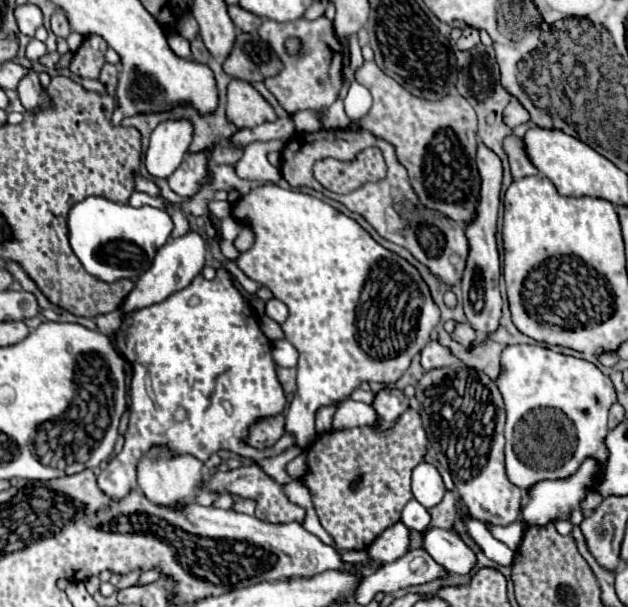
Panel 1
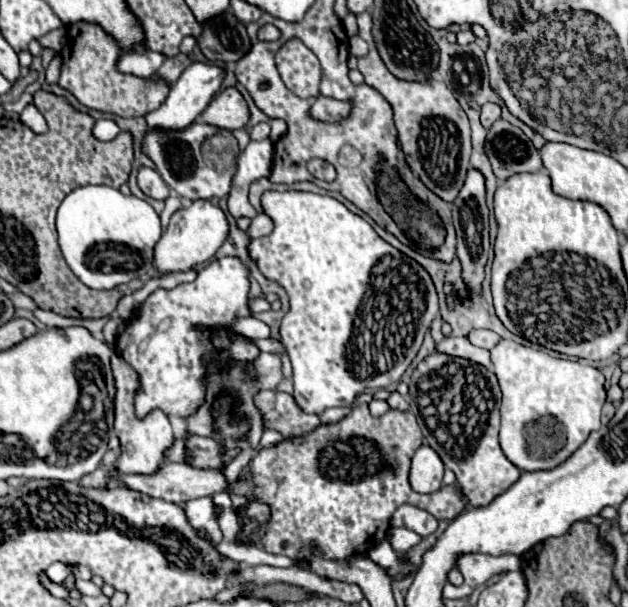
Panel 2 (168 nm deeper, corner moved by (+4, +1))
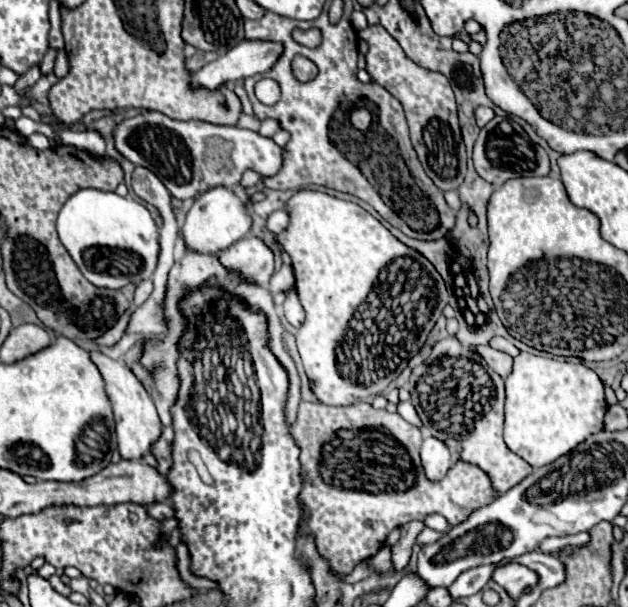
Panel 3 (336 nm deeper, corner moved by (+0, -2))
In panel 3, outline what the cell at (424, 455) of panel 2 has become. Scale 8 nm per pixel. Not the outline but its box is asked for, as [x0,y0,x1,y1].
[420,437,452,483]

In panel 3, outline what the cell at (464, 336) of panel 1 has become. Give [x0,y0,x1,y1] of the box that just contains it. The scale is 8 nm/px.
[490,337,520,355]

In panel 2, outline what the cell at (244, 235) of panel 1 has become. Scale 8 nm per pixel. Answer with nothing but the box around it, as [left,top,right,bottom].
[248,212,274,238]

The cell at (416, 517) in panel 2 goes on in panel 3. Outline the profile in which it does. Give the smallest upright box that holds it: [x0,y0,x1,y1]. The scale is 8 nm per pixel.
[424,515,448,533]

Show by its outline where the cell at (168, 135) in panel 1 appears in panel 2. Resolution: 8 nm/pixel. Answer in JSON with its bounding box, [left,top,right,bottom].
[144,62,226,130]

